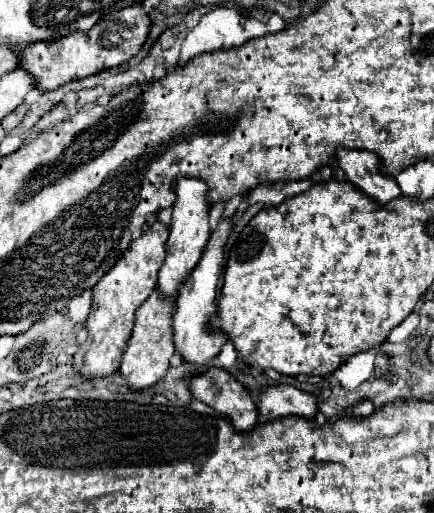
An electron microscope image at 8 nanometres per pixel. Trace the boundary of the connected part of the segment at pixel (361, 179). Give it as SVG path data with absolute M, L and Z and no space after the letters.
M338 149L336 163L346 173L346 181L374 199L378 205L386 205L400 197L400 189L392 177L384 177L378 169L378 157L370 151Z

